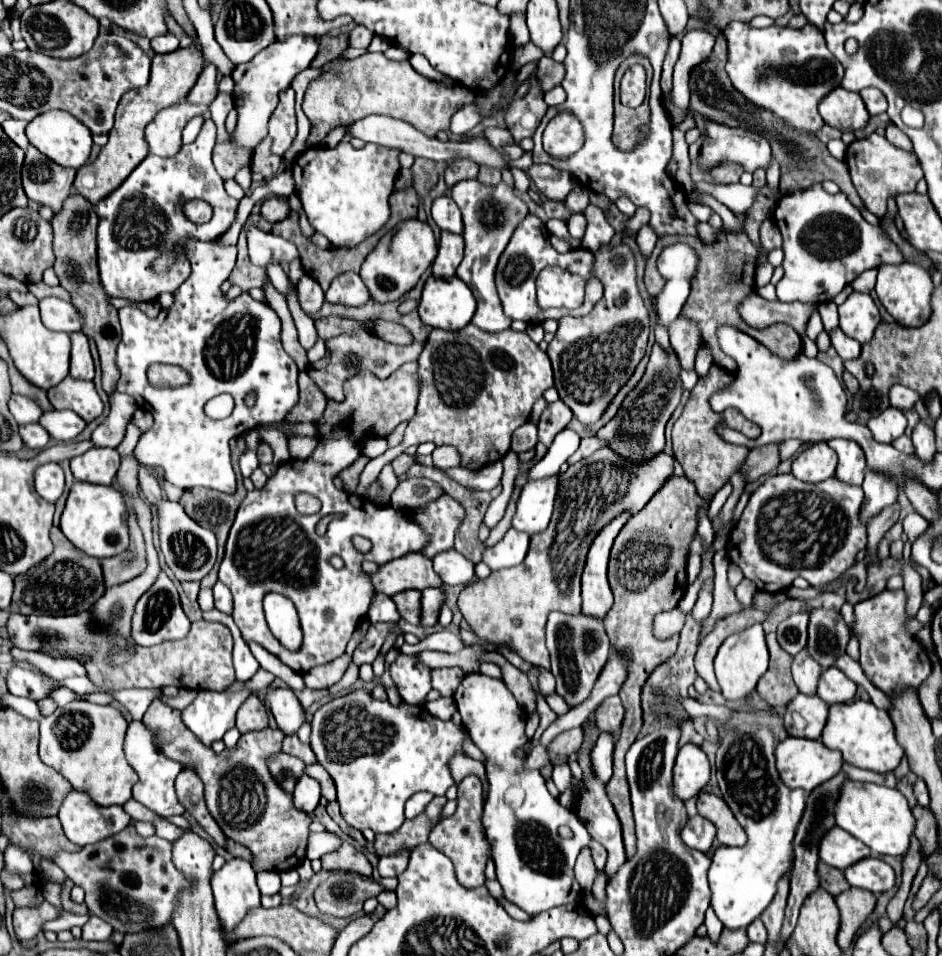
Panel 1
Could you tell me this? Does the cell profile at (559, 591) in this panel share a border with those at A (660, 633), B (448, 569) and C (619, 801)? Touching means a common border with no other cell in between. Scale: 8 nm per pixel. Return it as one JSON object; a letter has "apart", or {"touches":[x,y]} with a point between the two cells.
{"A":"apart","B":{"touches":[469,583]},"C":{"touches":[652,496]}}

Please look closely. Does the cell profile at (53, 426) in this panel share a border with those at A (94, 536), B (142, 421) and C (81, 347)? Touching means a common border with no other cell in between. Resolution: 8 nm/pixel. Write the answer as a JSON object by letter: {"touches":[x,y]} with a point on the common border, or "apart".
{"A":"apart","B":"apart","C":"apart"}

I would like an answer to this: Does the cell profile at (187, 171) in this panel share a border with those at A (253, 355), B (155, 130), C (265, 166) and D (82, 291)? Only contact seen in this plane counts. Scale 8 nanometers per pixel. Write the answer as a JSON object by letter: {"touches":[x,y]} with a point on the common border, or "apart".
{"A":{"touches":[186,278]},"B":{"touches":[166,156]},"C":"apart","D":{"touches":[96,253]}}

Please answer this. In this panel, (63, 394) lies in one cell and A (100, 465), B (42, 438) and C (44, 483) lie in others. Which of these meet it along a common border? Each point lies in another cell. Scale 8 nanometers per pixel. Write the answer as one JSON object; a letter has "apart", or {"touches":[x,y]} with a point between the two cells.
{"A":"apart","B":"apart","C":"apart"}

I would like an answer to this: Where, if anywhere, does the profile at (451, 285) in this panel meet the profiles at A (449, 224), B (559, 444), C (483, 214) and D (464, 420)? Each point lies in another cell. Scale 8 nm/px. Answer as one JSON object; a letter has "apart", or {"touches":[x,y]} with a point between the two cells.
{"A":"apart","B":"apart","C":{"touches":[471,292]},"D":{"touches":[452,330]}}

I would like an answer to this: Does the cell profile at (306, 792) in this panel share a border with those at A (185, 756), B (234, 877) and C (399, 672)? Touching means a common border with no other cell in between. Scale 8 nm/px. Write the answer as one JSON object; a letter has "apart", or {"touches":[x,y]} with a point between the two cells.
{"A":{"touches":[299,809]},"B":"apart","C":"apart"}

